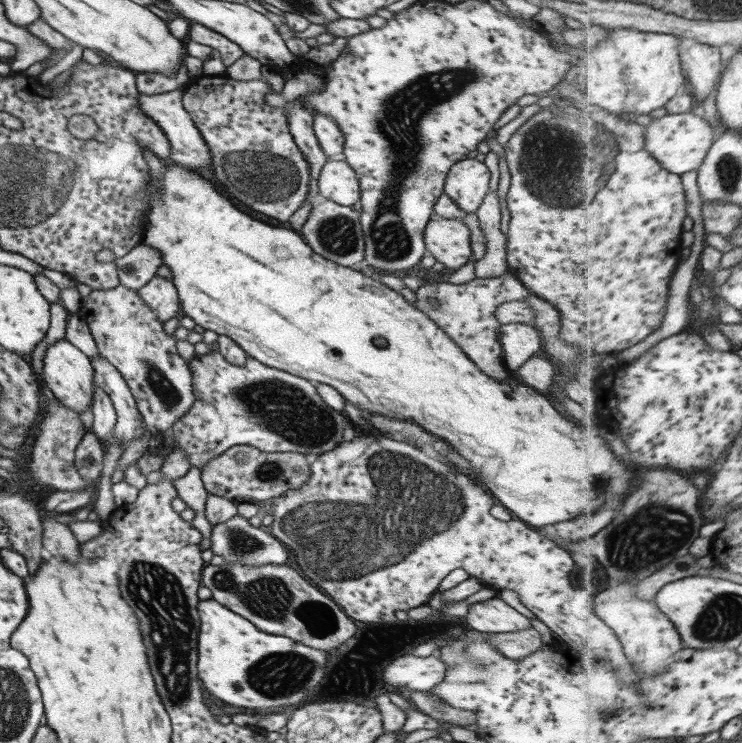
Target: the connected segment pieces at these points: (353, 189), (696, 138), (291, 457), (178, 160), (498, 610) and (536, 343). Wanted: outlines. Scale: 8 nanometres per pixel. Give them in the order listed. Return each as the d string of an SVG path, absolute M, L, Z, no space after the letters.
M328 161L318 177L318 190L326 199L351 207L361 197L356 171L346 161Z
M693 113L668 114L664 118L653 119L646 127L647 149L659 159L665 170L674 174L699 171L716 142L710 122Z
M236 445L206 463L201 470L204 488L237 503L267 501L284 494L287 490L300 488L310 476L311 458L298 452L264 452L252 445Z
M176 89L160 94L146 95L139 93L138 104L140 110L145 112L157 125L164 131L166 139L170 143L170 154L167 161L175 164L184 164L192 168L204 168L209 166L211 159L209 148L204 138L200 135L200 130L196 128L194 121L190 115L185 111L182 102L183 90Z
M499 596L476 602L468 610L468 624L481 633L511 633L532 627L531 620L508 606Z
M522 322L501 324L498 338L503 350L505 367L516 372L533 354L542 349L542 336L534 325Z

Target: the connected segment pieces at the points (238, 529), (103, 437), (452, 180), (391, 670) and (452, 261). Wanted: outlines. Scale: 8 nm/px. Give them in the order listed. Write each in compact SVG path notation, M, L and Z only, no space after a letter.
M237 514L234 518L214 525L211 531L211 550L213 554L223 556L225 563L239 562L250 566L281 565L288 562L288 548L280 542L269 529L254 527L248 519Z
M99 386L93 389L93 402L91 406L94 414L92 431L101 442L106 444L106 440L111 438L115 424L117 423L117 412L114 409L110 396L102 391Z
M469 157L450 168L443 191L465 213L474 213L488 194L488 184L490 170L484 160Z
M411 652L390 662L384 668L382 678L392 688L426 692L442 682L446 669L447 664L435 654L418 657Z
M433 217L424 229L425 247L446 268L459 269L473 256L471 232L462 220Z

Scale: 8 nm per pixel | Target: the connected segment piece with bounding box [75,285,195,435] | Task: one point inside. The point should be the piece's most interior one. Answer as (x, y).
(129, 334)

